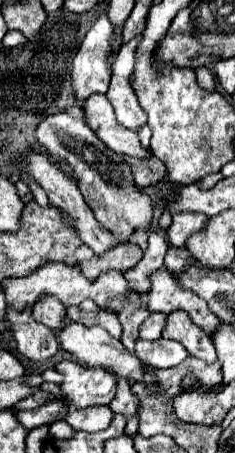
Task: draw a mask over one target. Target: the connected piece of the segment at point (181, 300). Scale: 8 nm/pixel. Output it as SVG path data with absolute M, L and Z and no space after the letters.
M158 268L150 274L150 290L146 296L152 312L170 314L174 310L186 310L192 322L212 336L212 326L216 326L218 318L208 310L200 296L182 288L182 284L176 282L164 268Z

